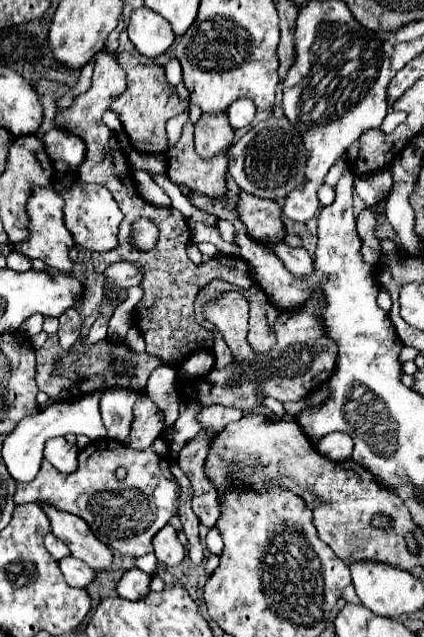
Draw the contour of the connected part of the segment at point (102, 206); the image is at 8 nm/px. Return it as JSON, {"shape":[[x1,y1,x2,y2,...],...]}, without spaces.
{"shape":[[76,173,58,177,54,181,54,185,56,185,54,189,66,201,64,225,72,233,74,243,78,247,88,249,88,251,110,251,110,249,118,247,118,227,120,227,124,215,118,209,116,201,112,199,112,195,106,187,100,187,94,183,84,183,80,179,76,179]]}

